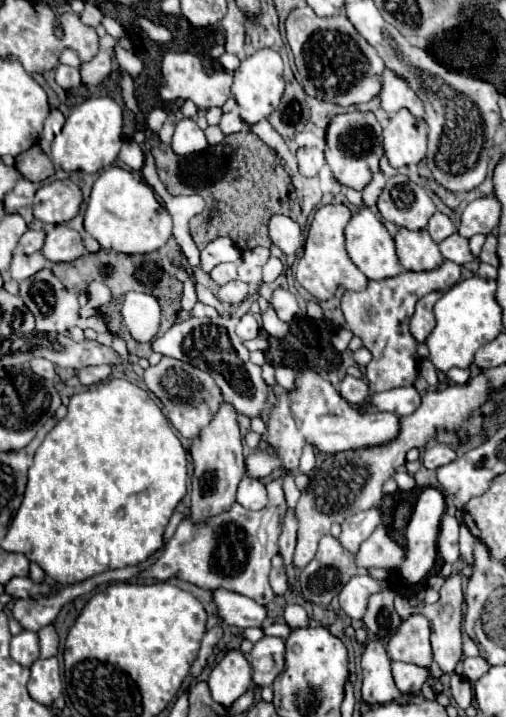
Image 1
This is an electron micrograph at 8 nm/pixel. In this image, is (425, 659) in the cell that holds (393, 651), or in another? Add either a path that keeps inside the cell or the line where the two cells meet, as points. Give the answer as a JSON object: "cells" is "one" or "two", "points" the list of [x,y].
{"cells":"one","points":[[406,643]]}

